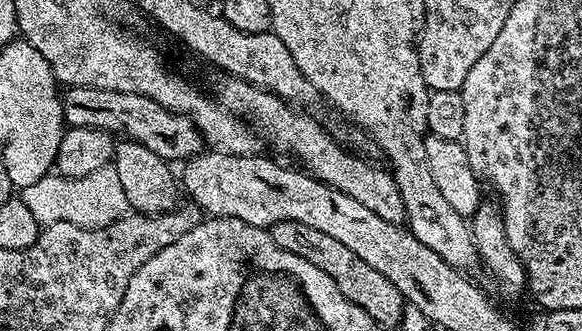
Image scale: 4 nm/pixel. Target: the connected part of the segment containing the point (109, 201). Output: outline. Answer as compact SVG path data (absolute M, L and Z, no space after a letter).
M114 164L101 167L84 177L42 177L37 179L37 183L21 190L21 198L40 226L73 223L86 229L104 229L114 221L126 217L129 212L125 190L121 187L121 179L117 179Z

